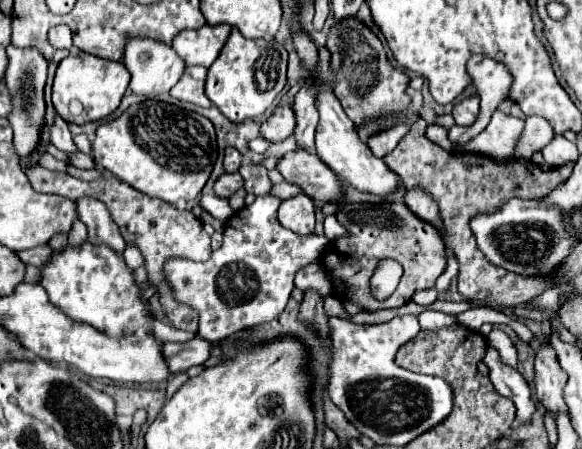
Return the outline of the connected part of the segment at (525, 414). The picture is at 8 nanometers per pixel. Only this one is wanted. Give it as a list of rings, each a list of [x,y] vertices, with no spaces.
[[[488,347],[484,363],[490,367],[490,381],[496,387],[496,391],[516,405],[518,423],[520,425],[530,423],[536,411],[536,405],[532,401],[532,391],[526,379],[516,369],[510,369],[508,365],[500,363],[498,351],[494,347]]]

